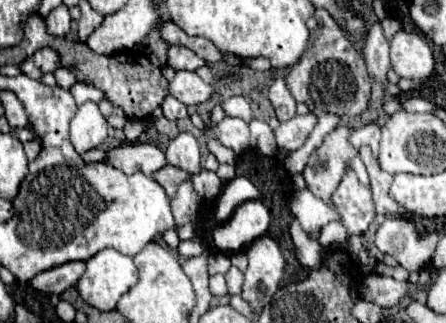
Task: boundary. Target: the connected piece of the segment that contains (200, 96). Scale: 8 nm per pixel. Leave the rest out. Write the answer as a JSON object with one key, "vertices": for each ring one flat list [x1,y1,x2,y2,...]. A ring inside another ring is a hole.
{"vertices":[[176,71,176,77,170,81,170,95,184,105,204,103,212,97,212,93,212,85,204,83,194,71]]}

